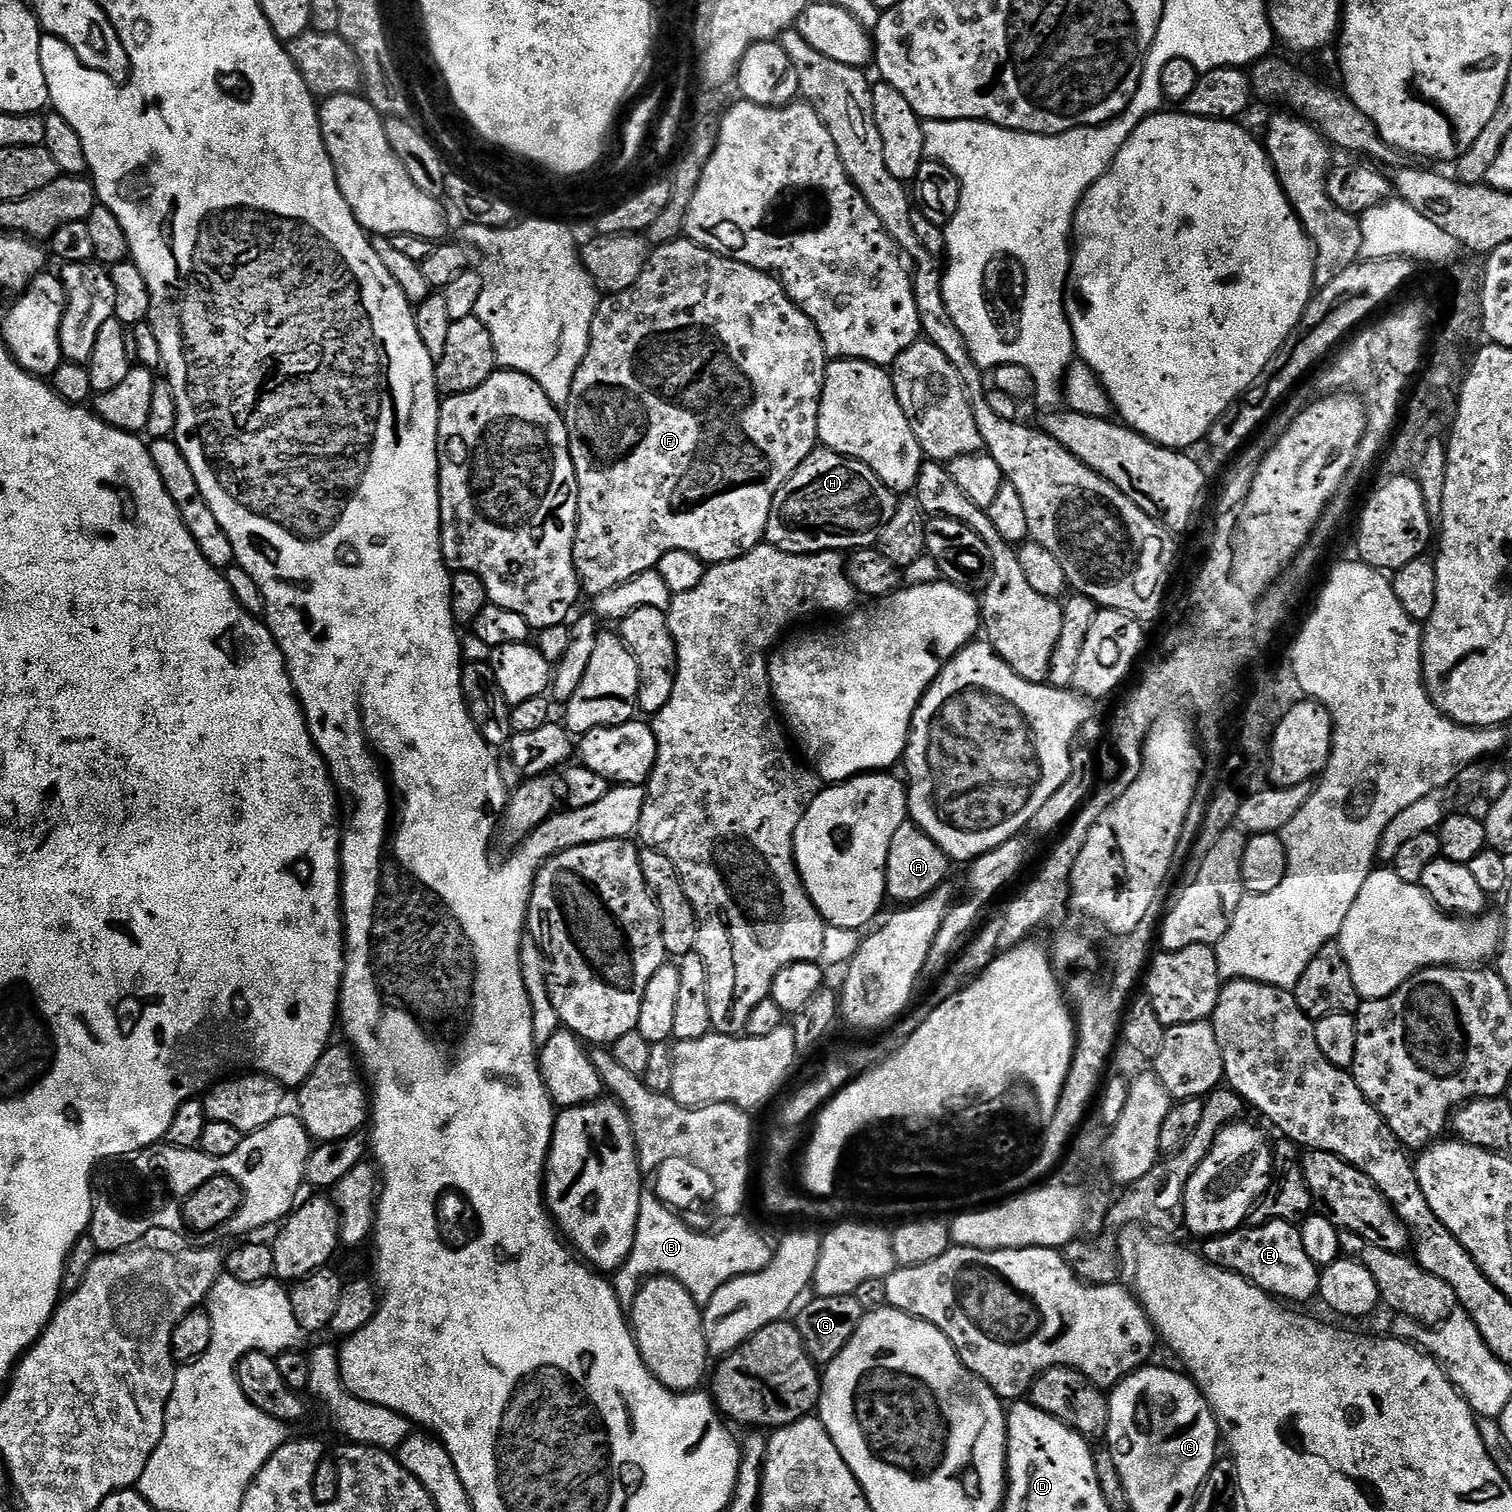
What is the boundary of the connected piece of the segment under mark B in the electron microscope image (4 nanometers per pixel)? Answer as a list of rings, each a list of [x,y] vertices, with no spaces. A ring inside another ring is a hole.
[[[641,1191],[632,1254],[618,1272],[618,1277],[624,1283],[618,1288],[621,1297],[635,1297],[645,1278],[662,1275],[672,1277],[688,1289],[691,1296],[711,1298],[735,1276],[761,1272],[772,1260],[773,1245],[768,1245],[748,1224],[732,1224],[722,1229],[717,1236],[707,1236],[707,1231],[693,1228],[685,1217],[683,1220],[680,1216],[683,1215],[669,1208],[657,1197],[655,1191]]]

